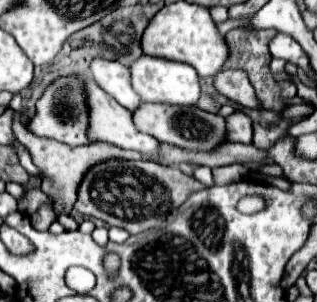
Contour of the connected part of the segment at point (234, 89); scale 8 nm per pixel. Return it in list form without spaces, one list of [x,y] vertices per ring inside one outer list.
[[[222,70],[216,76],[214,86],[228,100],[232,100],[232,102],[236,102],[240,106],[258,108],[258,98],[254,94],[254,88],[252,88],[250,80],[246,78],[246,74],[242,70]]]

